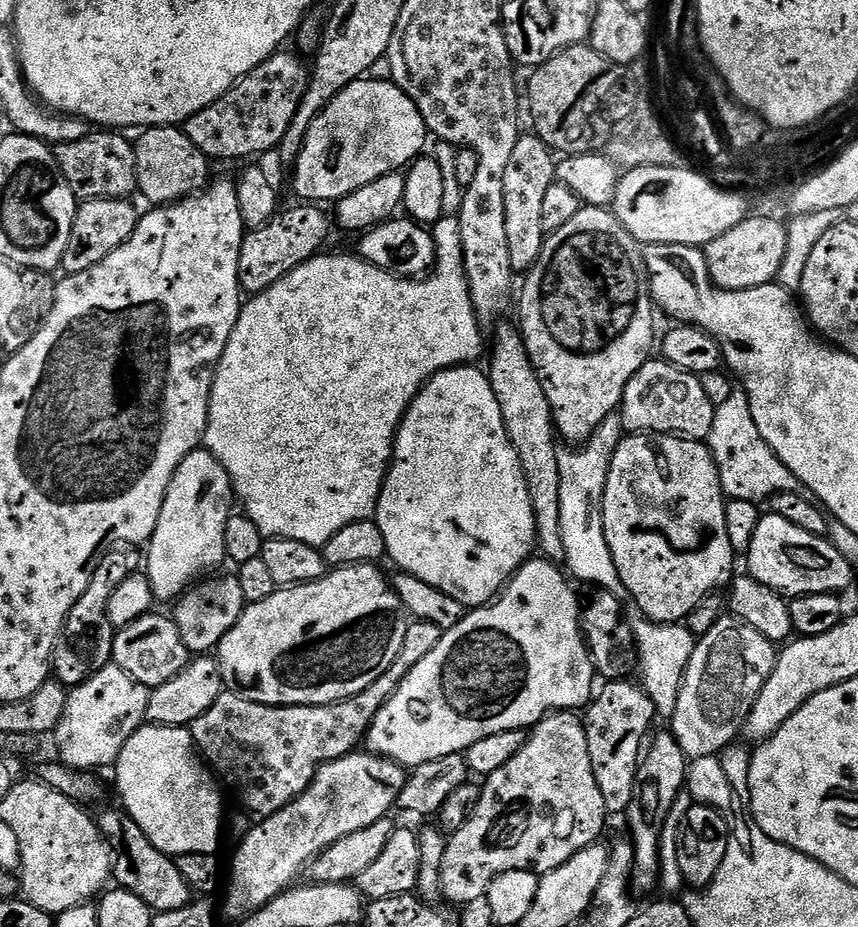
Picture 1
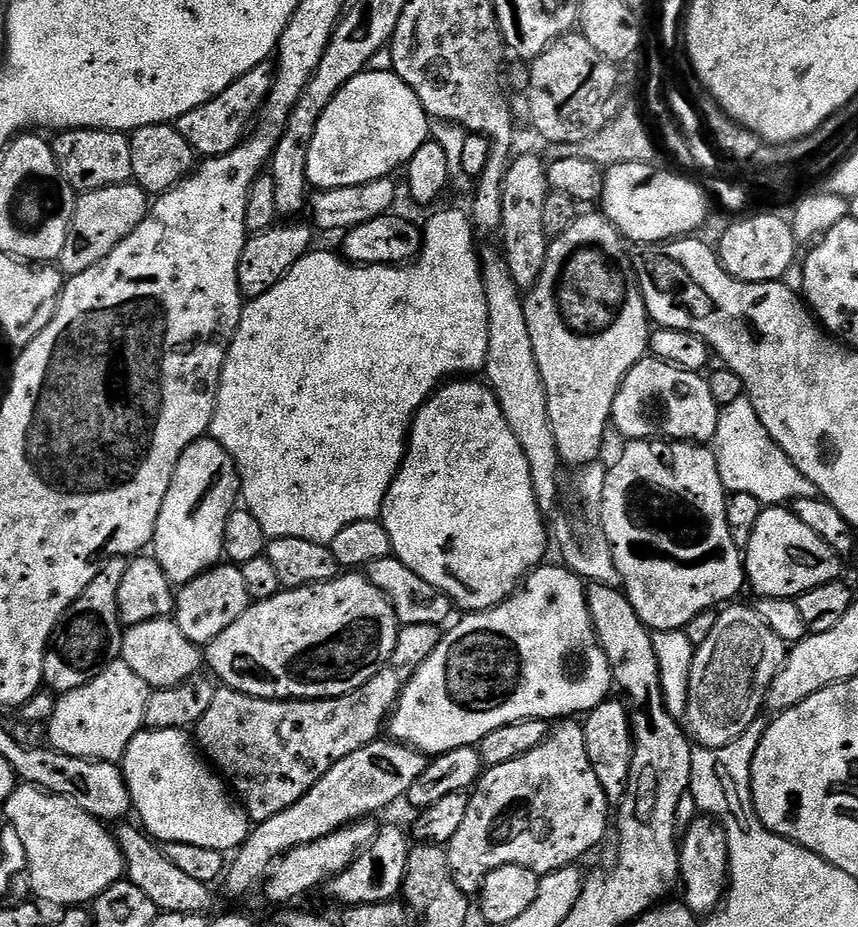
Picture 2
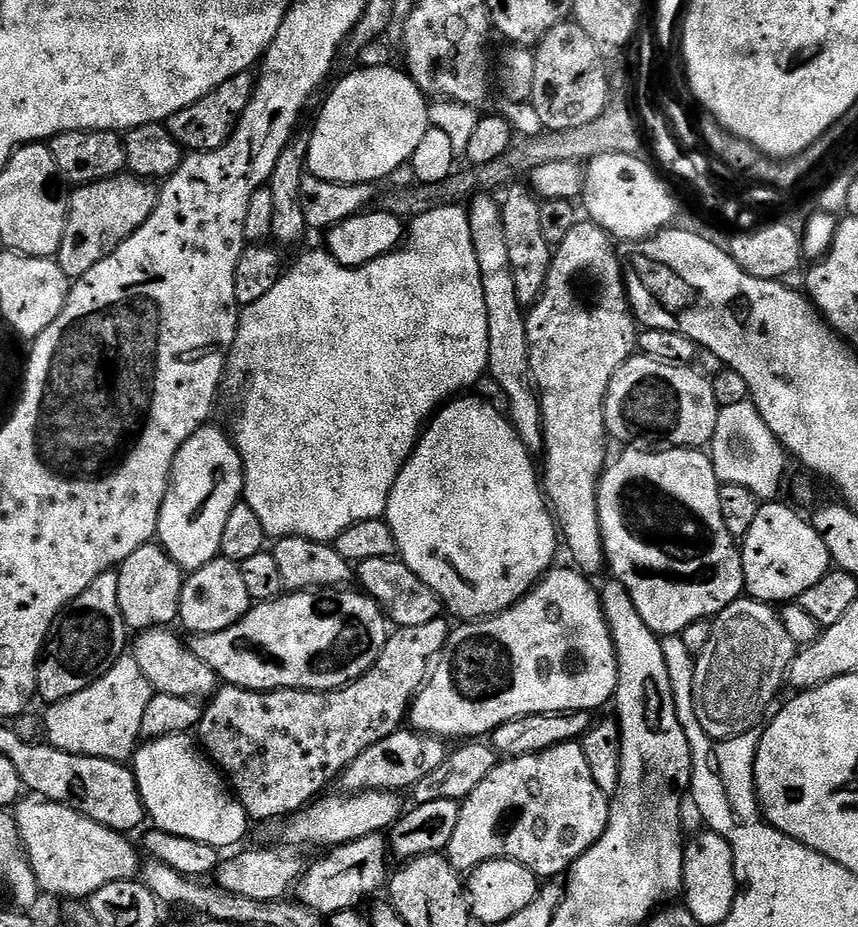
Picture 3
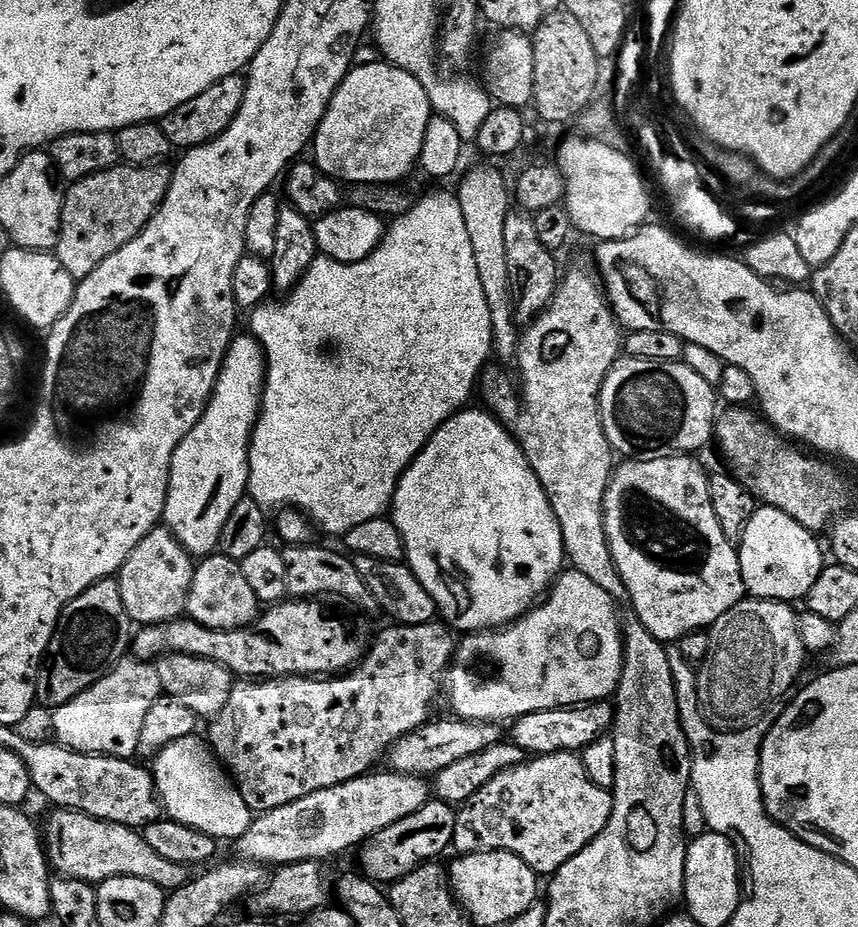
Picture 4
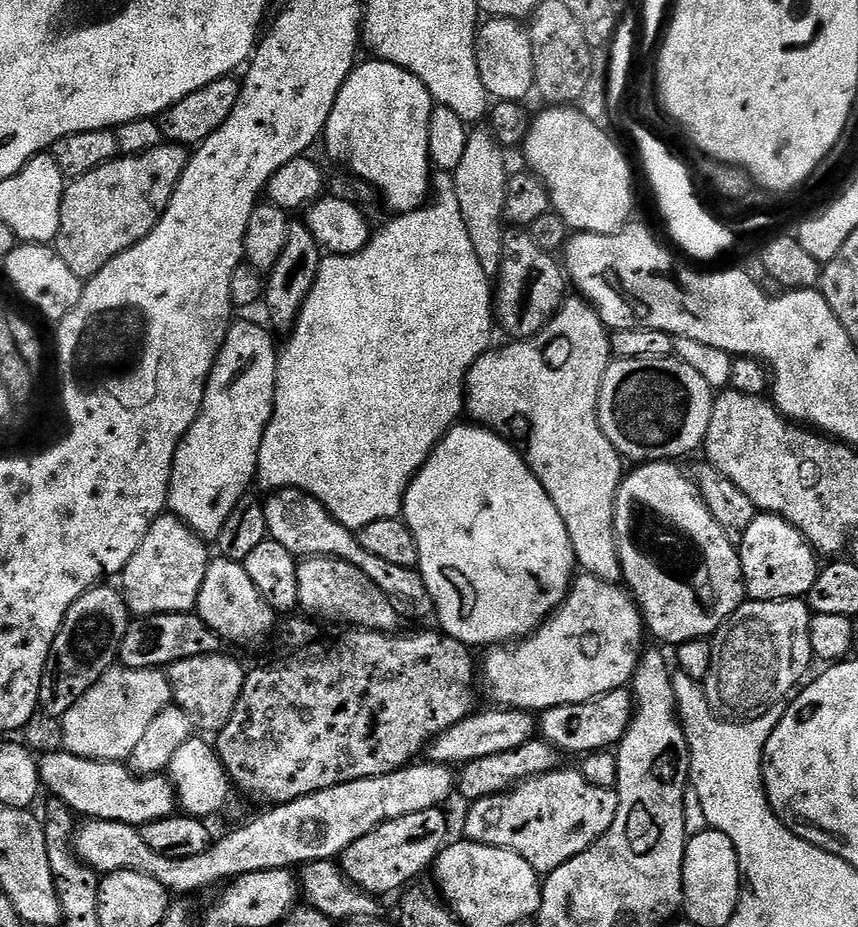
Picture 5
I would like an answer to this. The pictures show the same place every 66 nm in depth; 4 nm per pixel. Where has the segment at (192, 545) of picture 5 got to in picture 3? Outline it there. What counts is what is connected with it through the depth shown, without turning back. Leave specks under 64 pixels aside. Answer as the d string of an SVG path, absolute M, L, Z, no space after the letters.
M156 542L146 543L134 550L134 554L130 554L130 558L119 565L118 571L118 606L129 630L141 633L149 628L177 623L186 573L178 567L174 558L170 558L165 548Z

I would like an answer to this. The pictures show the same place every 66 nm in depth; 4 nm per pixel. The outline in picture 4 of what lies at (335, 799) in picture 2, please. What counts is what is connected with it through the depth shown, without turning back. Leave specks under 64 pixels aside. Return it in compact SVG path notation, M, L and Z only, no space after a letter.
M459 718L447 719L433 719L418 730L403 736L388 751L387 767L393 772L401 772L407 776L432 778L436 773L446 770L446 766L451 766L453 762L459 762L461 758L470 758L470 754L478 754L478 750L486 750L490 746L501 743L499 723Z

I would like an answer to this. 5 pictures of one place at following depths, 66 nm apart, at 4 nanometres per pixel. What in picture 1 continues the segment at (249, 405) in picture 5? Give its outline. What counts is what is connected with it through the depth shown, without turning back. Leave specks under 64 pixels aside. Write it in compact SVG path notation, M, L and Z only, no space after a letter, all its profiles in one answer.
M197 450L182 458L166 490L158 526L146 545L146 575L157 601L175 601L207 573L207 568L225 563L226 522L234 512L232 500L234 504L230 474L212 452Z

